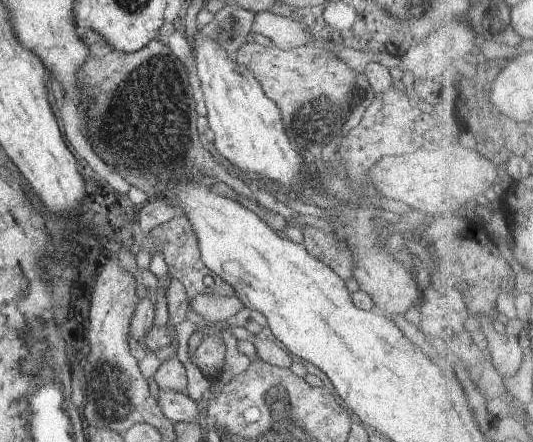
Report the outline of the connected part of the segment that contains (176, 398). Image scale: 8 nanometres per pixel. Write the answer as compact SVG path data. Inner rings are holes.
M153 386L153 394L156 397L163 415L172 422L195 421L199 419L199 411L194 401L184 392L163 391Z

